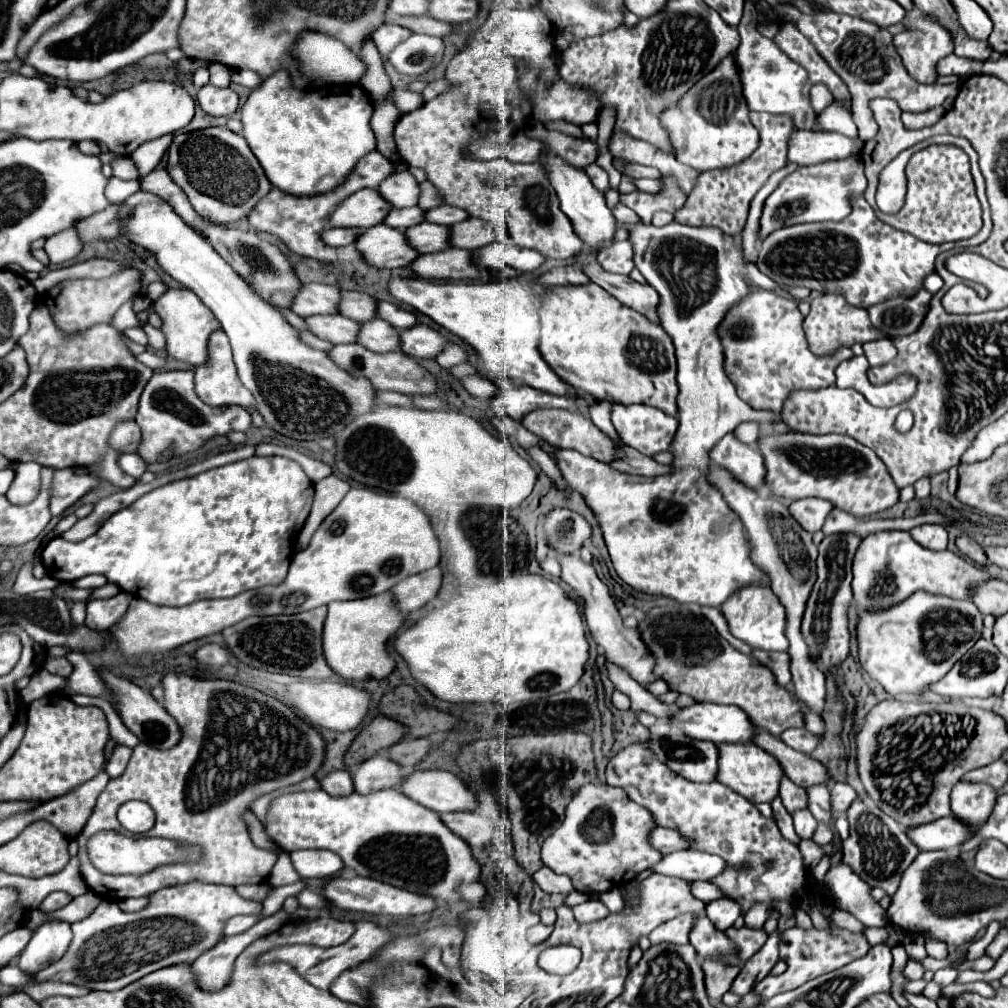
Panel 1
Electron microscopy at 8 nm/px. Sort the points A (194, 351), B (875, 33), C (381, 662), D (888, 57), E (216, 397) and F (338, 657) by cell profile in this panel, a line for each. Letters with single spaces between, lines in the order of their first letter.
A
B D
C F
E

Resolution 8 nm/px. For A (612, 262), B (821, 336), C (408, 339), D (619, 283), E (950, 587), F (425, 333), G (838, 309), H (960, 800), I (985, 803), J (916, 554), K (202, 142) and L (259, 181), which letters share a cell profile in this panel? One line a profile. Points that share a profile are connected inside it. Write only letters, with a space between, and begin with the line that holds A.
A
B G
C F
D
E J
H I
K L

